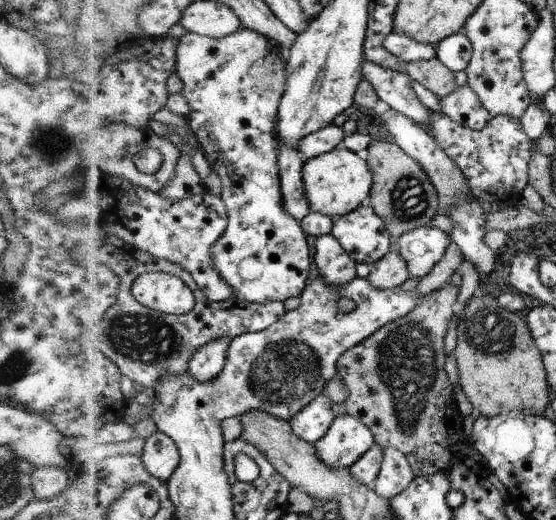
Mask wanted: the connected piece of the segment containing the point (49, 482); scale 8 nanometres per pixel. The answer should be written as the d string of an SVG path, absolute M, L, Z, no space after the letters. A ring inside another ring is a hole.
M50 466L34 469L30 480L34 499L40 501L57 498L70 485L65 471Z

